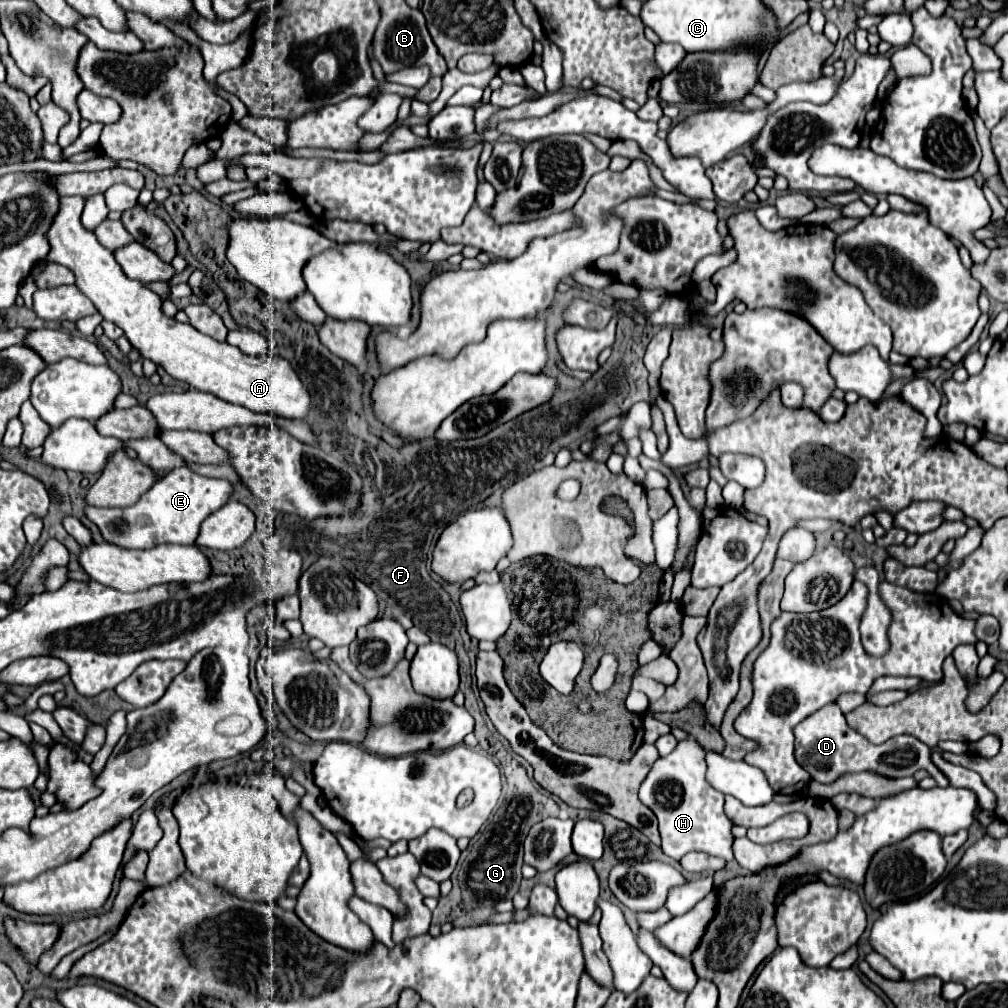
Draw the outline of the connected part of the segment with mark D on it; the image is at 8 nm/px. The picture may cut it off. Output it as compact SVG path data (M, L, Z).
M826 704L816 710L812 716L802 720L796 730L796 760L798 764L818 782L834 782L846 770L878 770L888 778L904 778L912 776L916 770L924 768L930 776L940 784L948 786L948 778L932 764L930 748L922 744L922 748L910 748L908 744L872 744L868 738L852 730L836 704Z

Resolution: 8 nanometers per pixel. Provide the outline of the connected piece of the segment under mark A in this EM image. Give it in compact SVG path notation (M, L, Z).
M66 196L62 198L62 208L48 232L48 240L50 240L50 262L58 262L66 268L70 268L76 276L76 286L94 302L94 306L98 308L98 312L104 316L104 320L114 322L116 326L120 326L126 334L126 338L130 340L130 344L148 360L162 364L166 368L166 372L182 382L188 382L192 388L202 390L202 392L210 392L214 396L218 396L220 400L226 400L230 404L240 404L252 412L266 412L266 414L274 414L274 416L282 416L282 418L290 418L290 420L304 420L312 408L312 398L310 392L306 388L306 384L300 380L298 372L292 368L292 364L286 358L280 356L246 356L242 354L238 348L230 346L228 342L218 342L198 330L194 330L190 324L180 324L174 318L168 318L162 314L160 304L162 298L148 290L146 286L142 286L142 282L138 280L130 280L120 264L114 258L114 252L110 252L106 246L102 246L98 242L98 238L88 232L82 224L80 224L80 214L82 208L86 204L86 198L82 196Z

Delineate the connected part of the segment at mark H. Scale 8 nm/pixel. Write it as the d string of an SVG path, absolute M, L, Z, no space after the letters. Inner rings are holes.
M694 738L678 742L678 748L666 756L658 758L640 784L640 800L646 804L660 822L662 850L680 860L688 852L706 852L732 860L732 822L724 812L724 794L714 790L706 780L706 752L698 746Z

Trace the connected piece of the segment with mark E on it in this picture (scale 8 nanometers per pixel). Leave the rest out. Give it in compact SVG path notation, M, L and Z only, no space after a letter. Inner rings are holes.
M188 466L168 472L164 478L142 494L142 498L130 508L98 508L88 506L86 516L100 528L102 536L110 544L122 548L152 548L156 544L194 544L200 534L200 524L208 514L224 506L234 494L234 486L222 478L200 476Z

